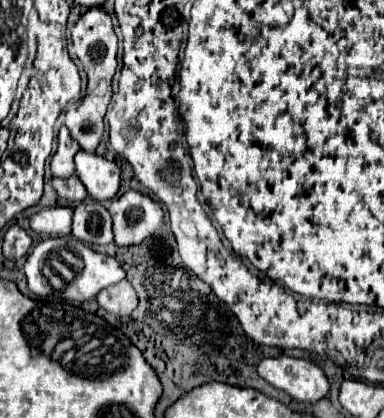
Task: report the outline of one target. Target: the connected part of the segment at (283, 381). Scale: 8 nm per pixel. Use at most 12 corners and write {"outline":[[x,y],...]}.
{"outline":[[289,356],[263,358],[257,372],[297,402],[329,392],[323,370]]}

